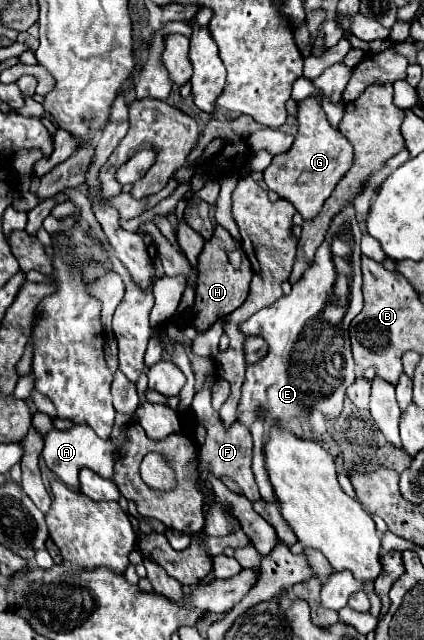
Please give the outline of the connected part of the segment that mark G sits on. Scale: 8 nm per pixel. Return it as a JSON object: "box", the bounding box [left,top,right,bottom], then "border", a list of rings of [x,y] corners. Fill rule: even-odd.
{"box":[265,98,353,220],"border":[[[307,98],[299,102],[299,132],[295,144],[289,152],[273,156],[271,166],[265,170],[265,184],[279,194],[279,198],[289,200],[303,220],[313,220],[335,190],[337,182],[351,170],[351,164],[353,148],[349,140],[329,124],[321,104],[315,98]]]}

